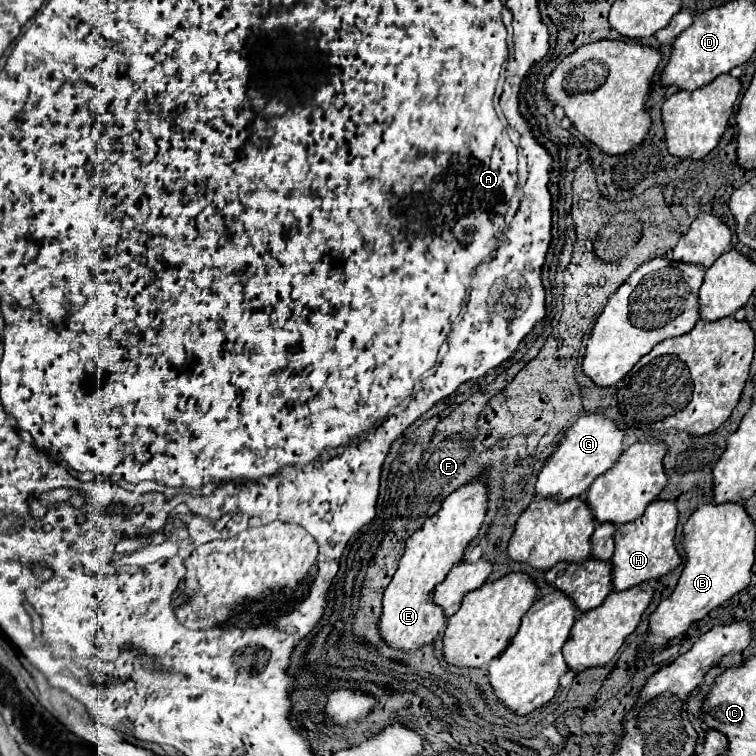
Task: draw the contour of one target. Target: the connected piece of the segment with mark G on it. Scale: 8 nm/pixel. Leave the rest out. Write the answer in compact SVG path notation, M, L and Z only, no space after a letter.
M602 413L582 415L570 429L566 429L562 441L558 443L558 449L546 459L536 481L536 495L566 501L586 493L592 481L598 475L606 473L620 459L624 433L626 431L620 429L614 419Z

